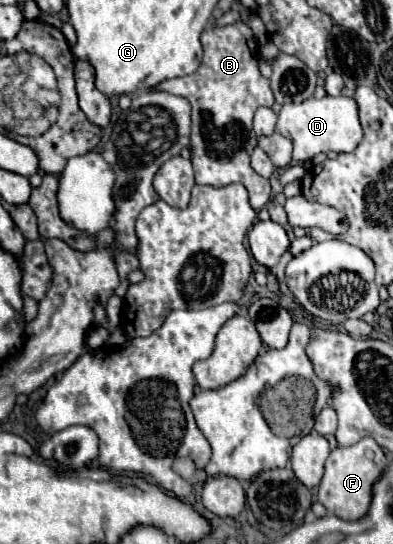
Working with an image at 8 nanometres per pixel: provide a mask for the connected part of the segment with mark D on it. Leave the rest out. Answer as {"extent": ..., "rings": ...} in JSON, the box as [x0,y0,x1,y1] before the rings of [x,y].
{"extent":[275,95,363,161],"rings":[[[325,95],[323,99],[311,97],[303,103],[283,105],[279,111],[275,131],[293,143],[293,161],[309,161],[317,153],[329,153],[329,151],[349,153],[361,143],[363,137],[357,117],[357,105],[353,97],[345,97],[345,95],[337,95],[337,97]]]}

